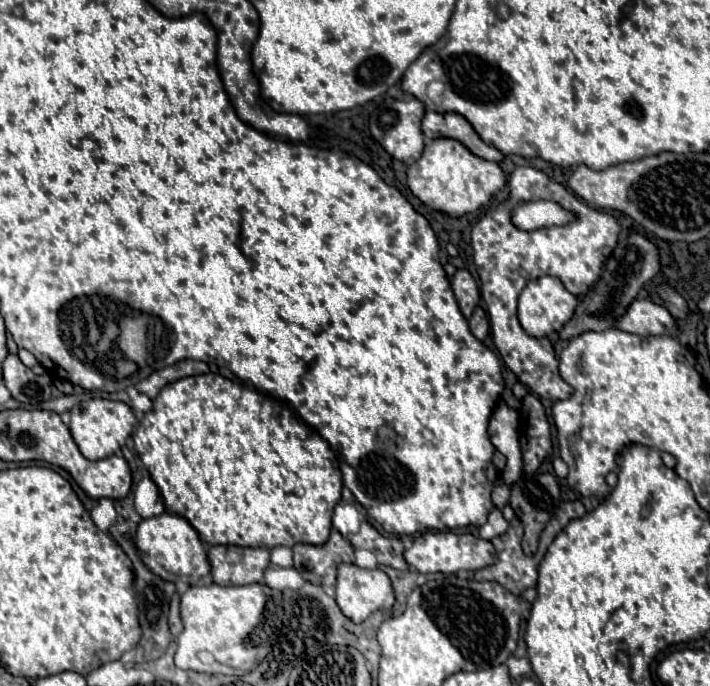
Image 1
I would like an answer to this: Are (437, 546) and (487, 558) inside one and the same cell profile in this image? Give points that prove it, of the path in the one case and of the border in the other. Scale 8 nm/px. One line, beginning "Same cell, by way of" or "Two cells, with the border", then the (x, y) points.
Same cell, by way of (454, 559)

